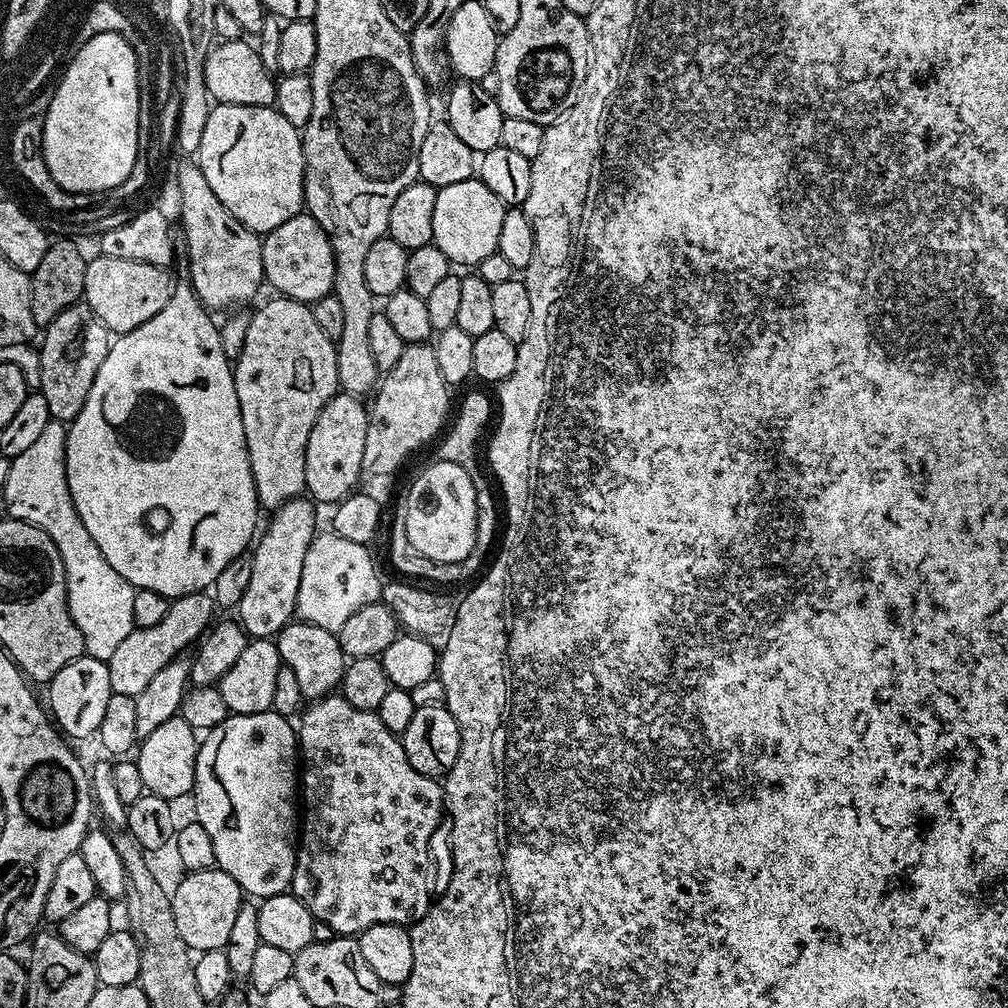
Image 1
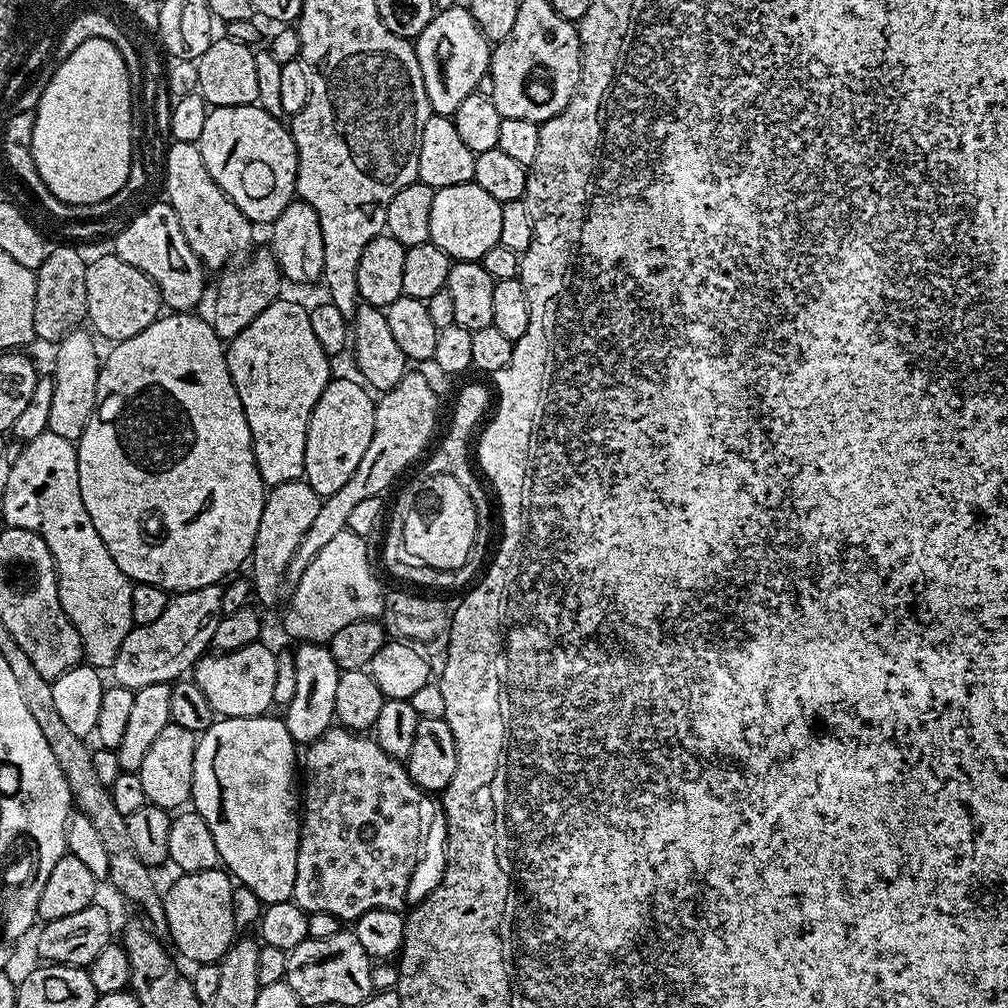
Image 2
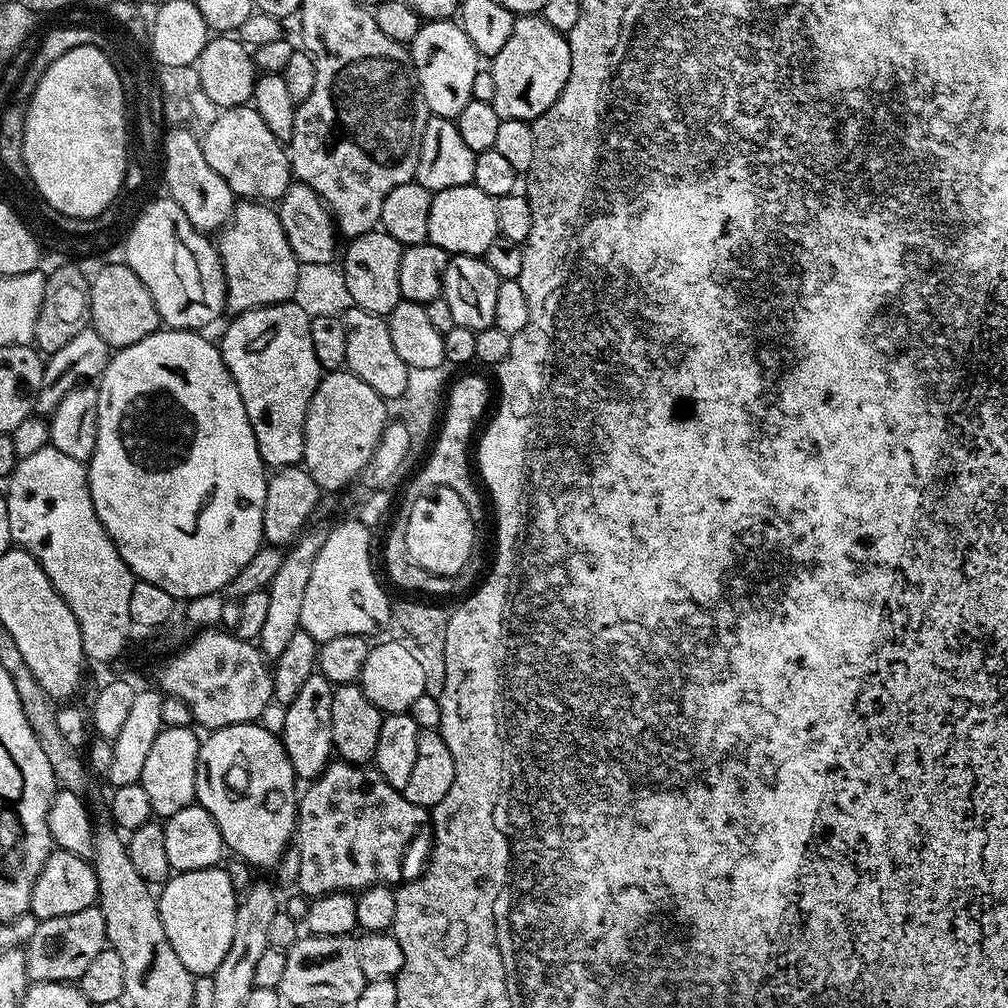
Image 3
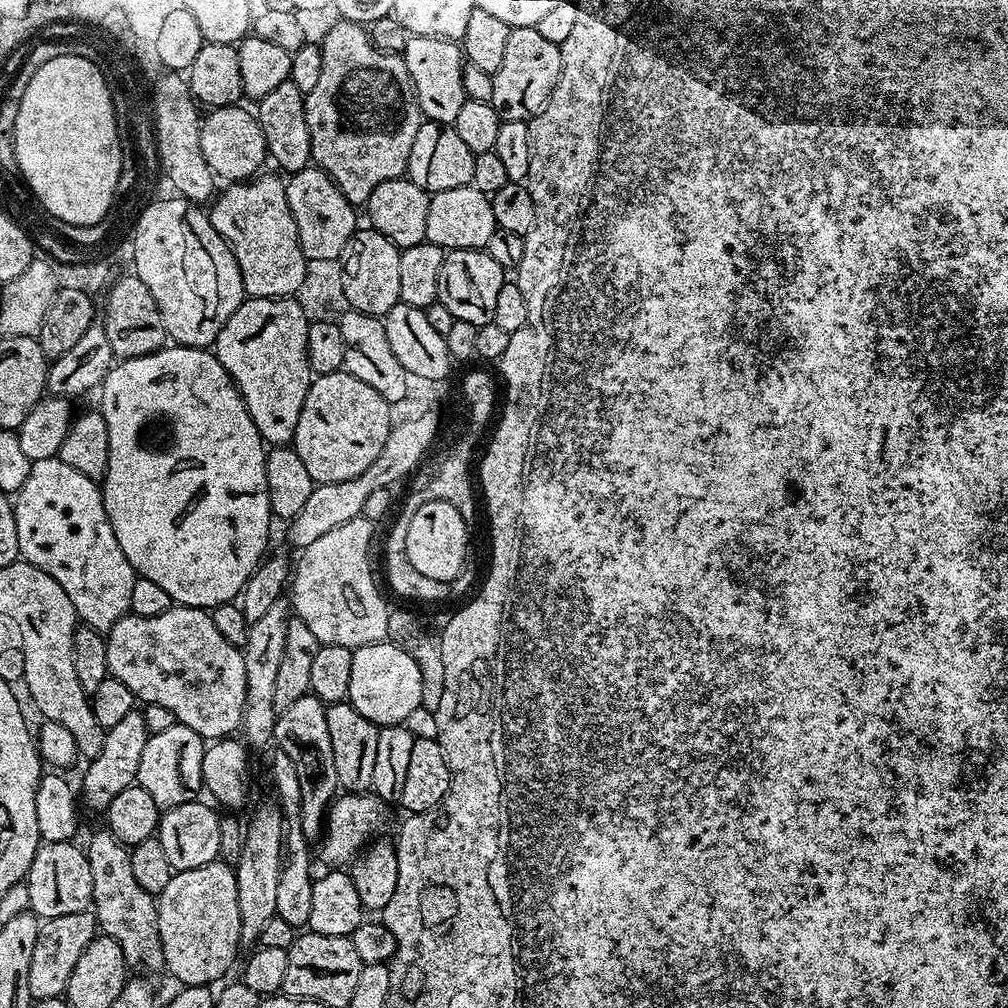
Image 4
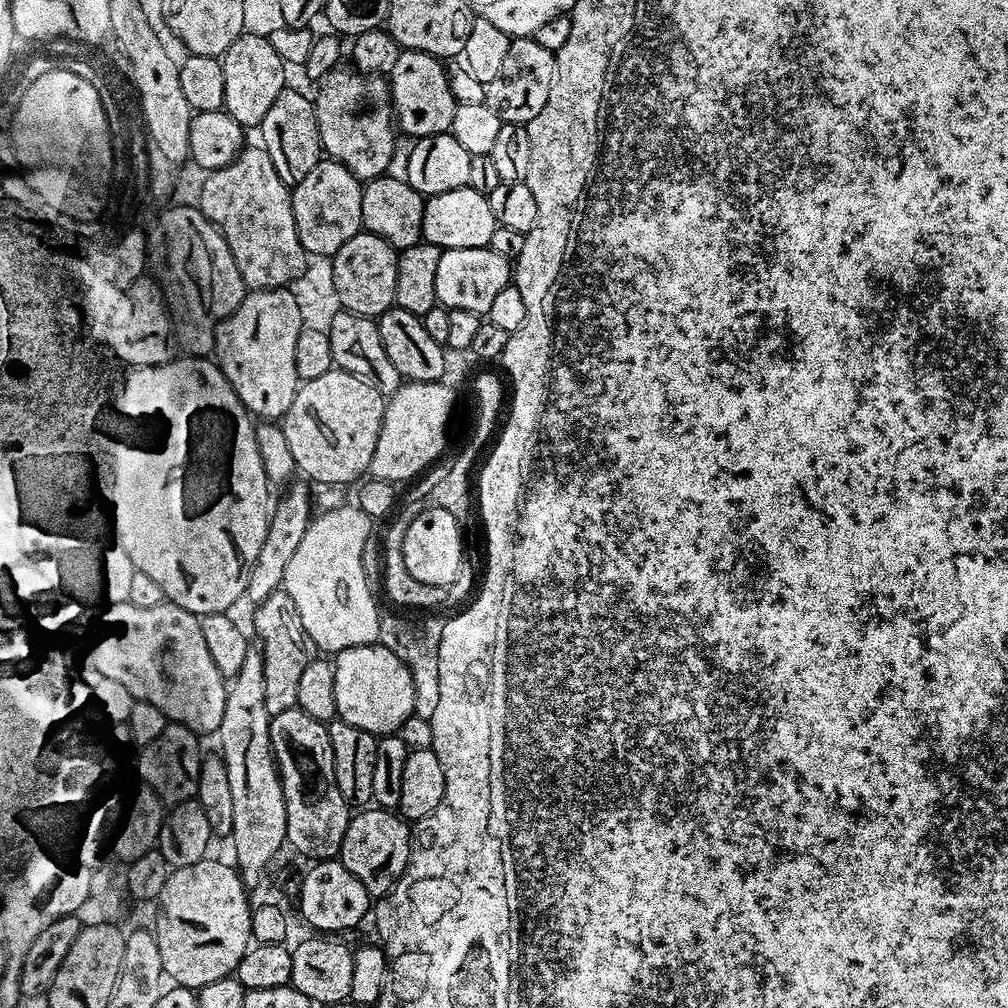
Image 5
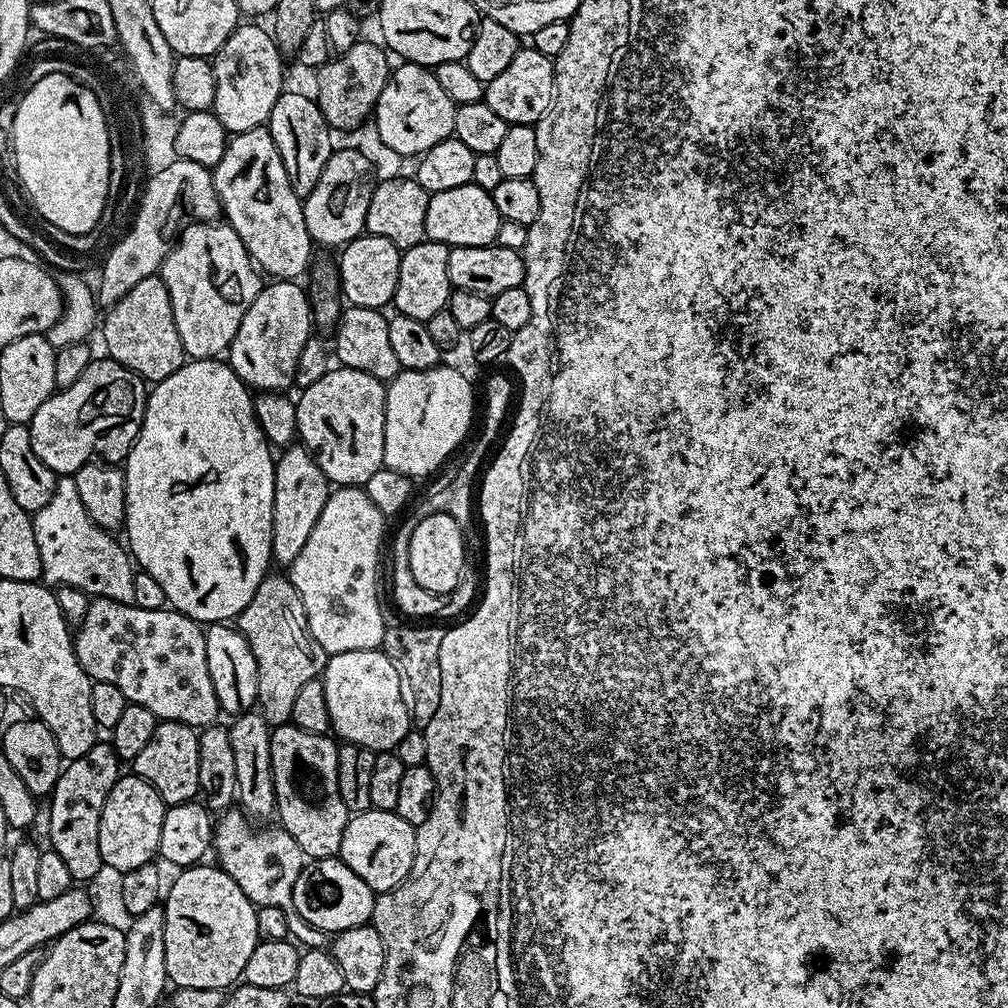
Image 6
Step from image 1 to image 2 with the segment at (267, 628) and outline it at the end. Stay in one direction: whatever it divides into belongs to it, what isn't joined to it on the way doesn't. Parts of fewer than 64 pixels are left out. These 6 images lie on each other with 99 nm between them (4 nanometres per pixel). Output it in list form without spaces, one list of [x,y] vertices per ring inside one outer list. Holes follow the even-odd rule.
[[[303,478],[282,482],[267,489],[262,506],[262,518],[258,522],[258,534],[254,538],[250,557],[251,591],[255,599],[260,599],[264,604],[272,604],[279,598],[280,587],[286,584],[290,558],[294,558],[302,538],[306,538],[306,530],[310,530],[310,526],[314,523],[321,499]]]

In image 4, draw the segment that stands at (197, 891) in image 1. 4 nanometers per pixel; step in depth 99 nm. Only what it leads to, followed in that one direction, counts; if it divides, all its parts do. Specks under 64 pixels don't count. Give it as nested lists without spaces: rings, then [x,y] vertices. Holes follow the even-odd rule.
[[[217,862],[176,872],[156,900],[156,913],[164,968],[181,980],[181,985],[215,985],[215,980],[235,962],[236,951],[241,951],[238,886],[231,864]]]

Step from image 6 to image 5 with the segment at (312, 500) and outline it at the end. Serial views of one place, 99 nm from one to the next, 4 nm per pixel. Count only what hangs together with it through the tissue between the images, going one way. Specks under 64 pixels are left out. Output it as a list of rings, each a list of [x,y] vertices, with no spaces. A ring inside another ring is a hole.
[[[293,483],[283,493],[285,496],[277,504],[275,501],[274,507],[271,509],[268,533],[266,534],[266,542],[262,546],[260,561],[257,562],[252,571],[251,579],[248,580],[246,596],[249,601],[253,600],[253,605],[258,606],[263,600],[270,598],[283,585],[286,568],[290,566],[290,560],[297,553],[298,546],[302,546],[302,540],[306,538],[308,527],[312,525],[314,519],[312,492],[307,488],[309,485],[304,484]]]

